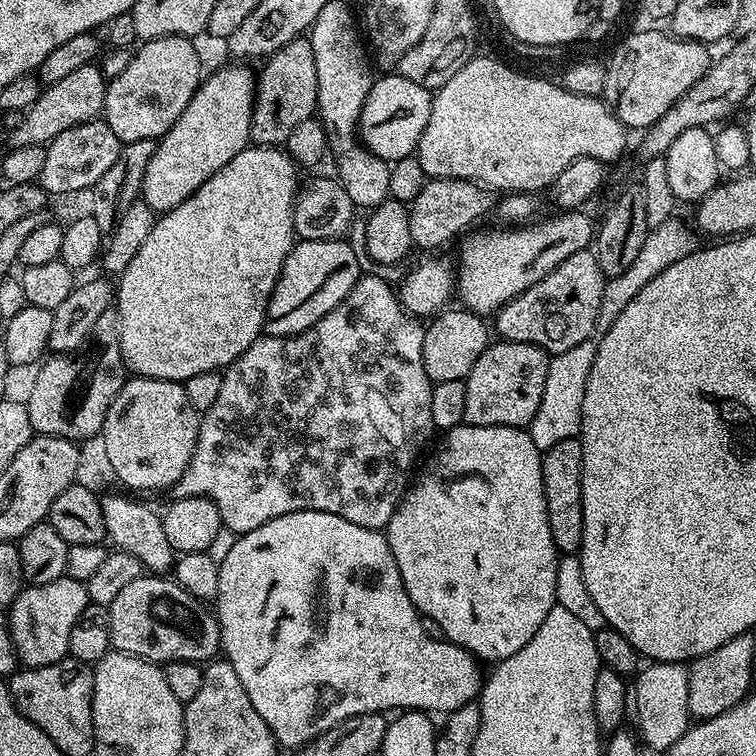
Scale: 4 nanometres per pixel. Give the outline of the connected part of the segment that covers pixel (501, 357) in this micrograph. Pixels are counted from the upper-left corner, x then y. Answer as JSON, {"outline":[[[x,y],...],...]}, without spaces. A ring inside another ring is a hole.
{"outline":[[[497,339],[474,362],[466,386],[466,414],[464,423],[474,426],[510,426],[527,429],[534,414],[538,414],[538,402],[542,402],[542,390],[546,386],[546,370],[550,356],[544,349],[513,340]]]}

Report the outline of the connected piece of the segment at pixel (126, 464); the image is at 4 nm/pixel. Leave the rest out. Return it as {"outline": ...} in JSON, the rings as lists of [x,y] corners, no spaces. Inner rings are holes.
{"outline":[[[138,375],[125,379],[122,390],[116,395],[106,414],[102,433],[104,456],[108,459],[113,474],[126,487],[137,488],[140,492],[171,489],[178,478],[182,478],[186,466],[190,466],[190,458],[194,454],[194,446],[200,433],[200,418],[201,413],[196,412],[194,406],[190,406],[190,398],[186,398],[183,383]]]}

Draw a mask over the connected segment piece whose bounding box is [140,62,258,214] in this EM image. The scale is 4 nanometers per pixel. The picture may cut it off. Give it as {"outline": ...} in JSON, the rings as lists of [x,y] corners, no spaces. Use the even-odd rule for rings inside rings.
{"outline":[[[232,62],[229,65],[229,68],[220,68],[209,76],[207,73],[201,79],[194,98],[190,98],[186,110],[178,114],[178,122],[174,122],[168,133],[160,137],[154,158],[146,162],[140,196],[158,214],[174,210],[186,202],[186,198],[190,198],[202,182],[214,178],[214,174],[218,174],[234,154],[249,147],[258,76],[243,63]]]}

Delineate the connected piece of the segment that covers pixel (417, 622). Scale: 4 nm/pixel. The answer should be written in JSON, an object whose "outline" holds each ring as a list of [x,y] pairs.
{"outline":[[[306,510],[294,514],[282,514],[282,518],[274,518],[266,522],[266,526],[258,526],[258,530],[250,530],[237,535],[234,546],[230,546],[230,554],[220,564],[218,570],[218,594],[214,601],[216,621],[220,623],[220,647],[223,659],[234,666],[246,695],[254,705],[254,710],[262,714],[262,722],[270,726],[277,745],[281,749],[299,750],[311,740],[324,736],[326,730],[338,726],[346,718],[354,718],[354,714],[370,714],[371,712],[391,713],[391,708],[399,710],[419,710],[429,714],[444,712],[451,714],[462,706],[473,703],[479,697],[482,687],[481,665],[475,656],[449,640],[435,640],[422,630],[420,612],[410,602],[410,594],[406,594],[406,586],[402,582],[402,574],[398,574],[398,562],[394,562],[394,554],[388,545],[387,535],[383,531],[354,526],[354,522],[346,522],[338,514],[326,514]]]}

